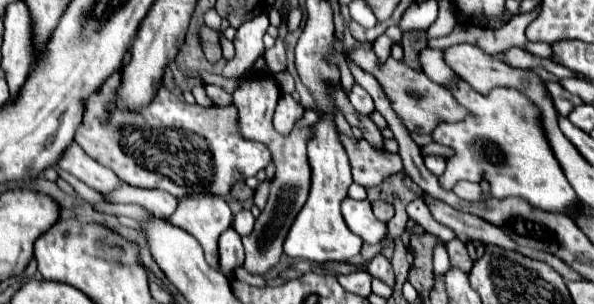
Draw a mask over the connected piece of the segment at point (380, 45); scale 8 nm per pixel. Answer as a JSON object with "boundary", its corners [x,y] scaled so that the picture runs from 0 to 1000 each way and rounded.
{"boundary":[[[640,115],[630,141],[626,141],[626,168],[633,174],[636,201],[640,207],[650,207],[650,194],[657,188],[657,155],[660,155],[663,135],[657,135],[650,115]]]}

